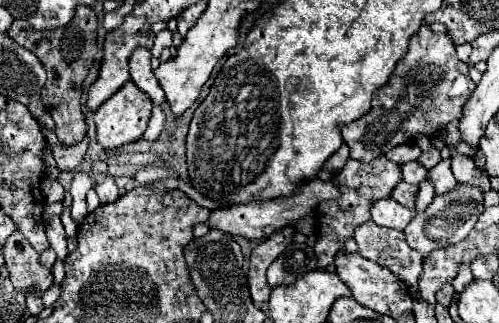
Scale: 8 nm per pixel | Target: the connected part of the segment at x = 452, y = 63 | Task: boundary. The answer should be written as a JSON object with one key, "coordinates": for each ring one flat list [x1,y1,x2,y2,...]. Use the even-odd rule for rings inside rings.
{"coordinates":[[423,25,411,37,409,51,395,65,387,85,375,91,371,111,353,123,341,125,343,141,349,145,353,159,371,161,421,135,435,137,451,121,461,119,463,105,473,93,473,87,475,83,455,55,451,37,447,33,435,33,429,25]]}

